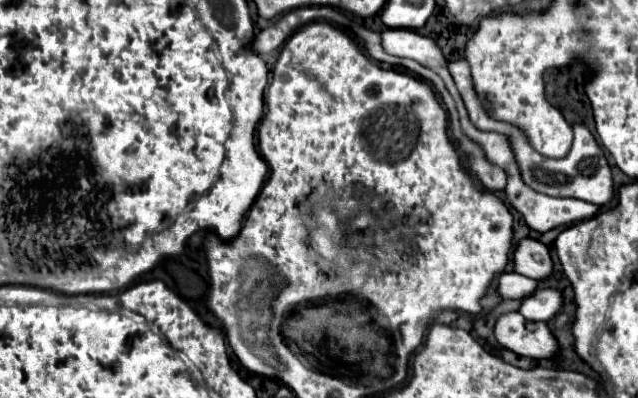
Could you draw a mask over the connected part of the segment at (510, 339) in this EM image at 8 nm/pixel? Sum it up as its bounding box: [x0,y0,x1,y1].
[495,313,559,359]

